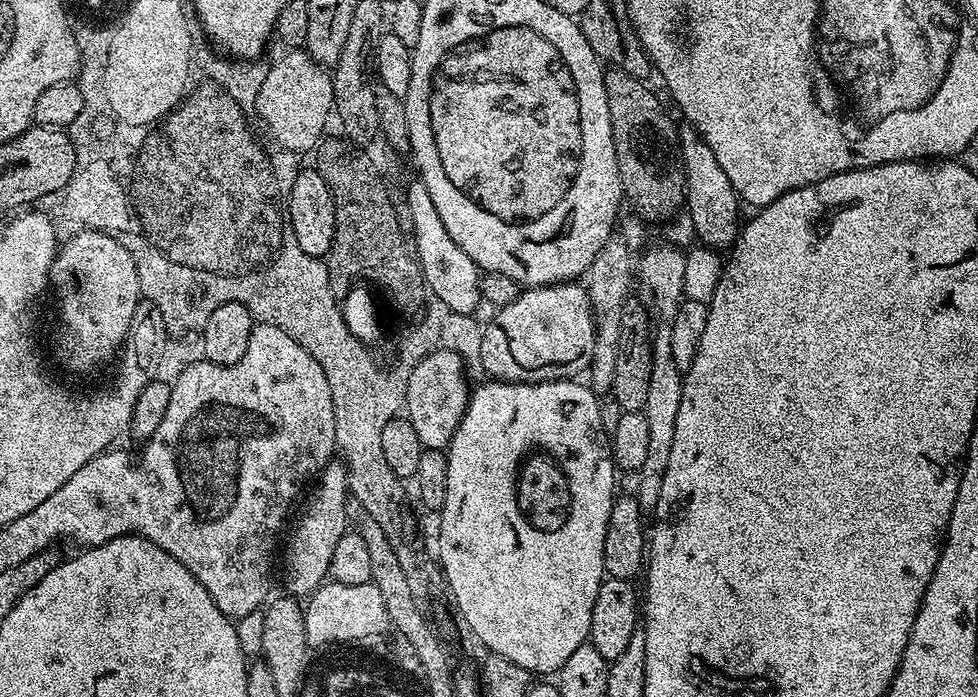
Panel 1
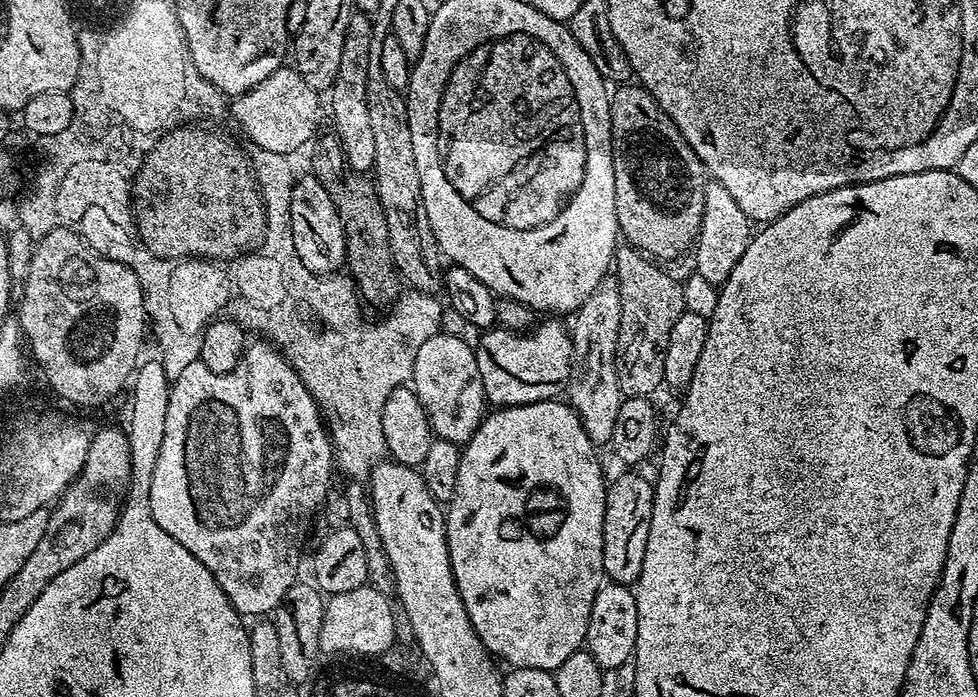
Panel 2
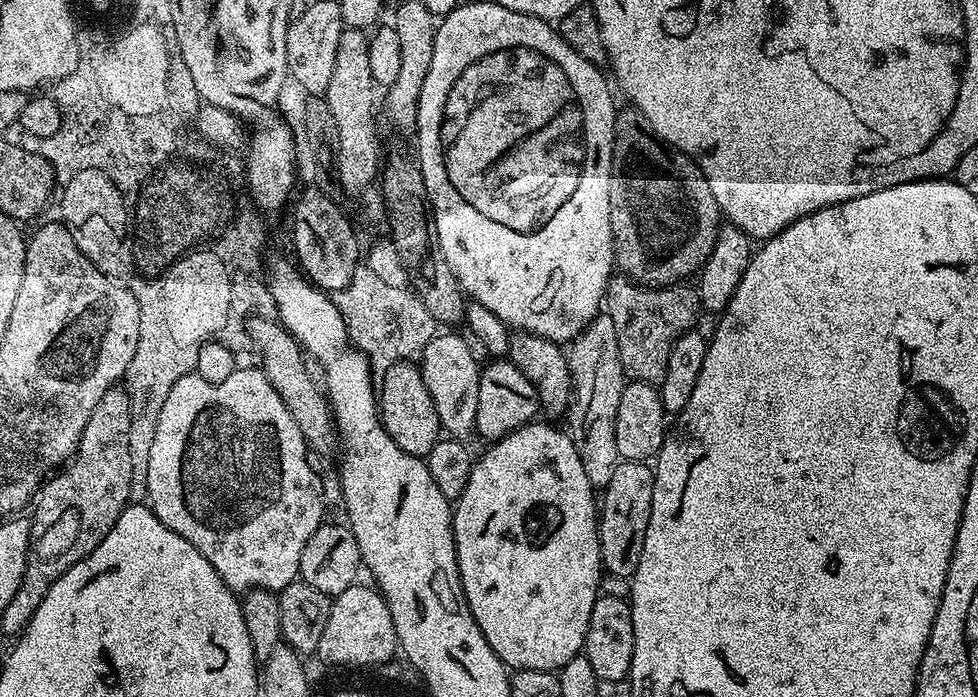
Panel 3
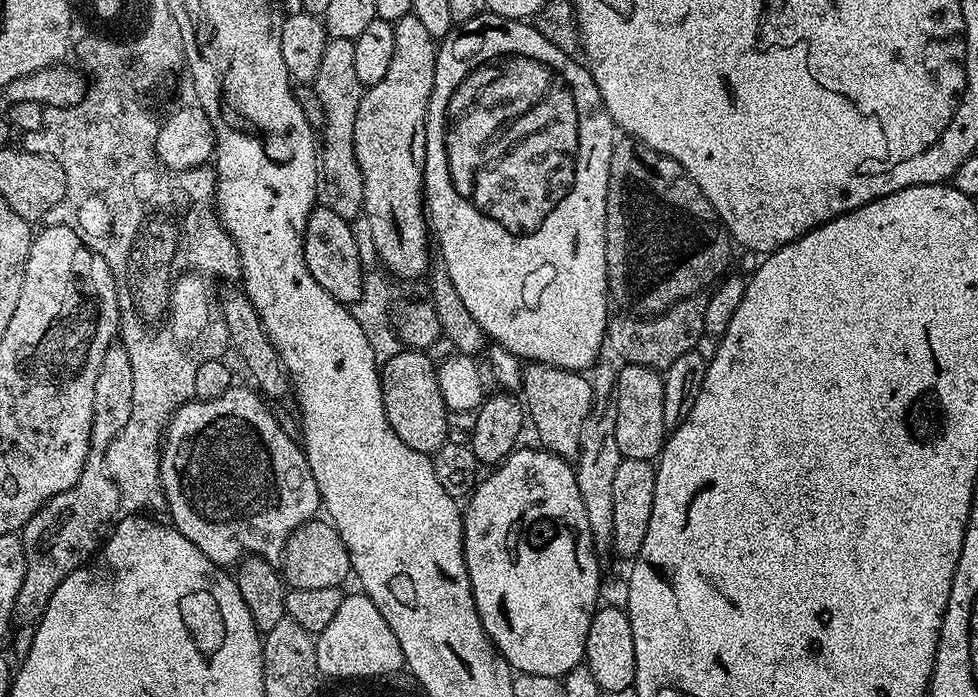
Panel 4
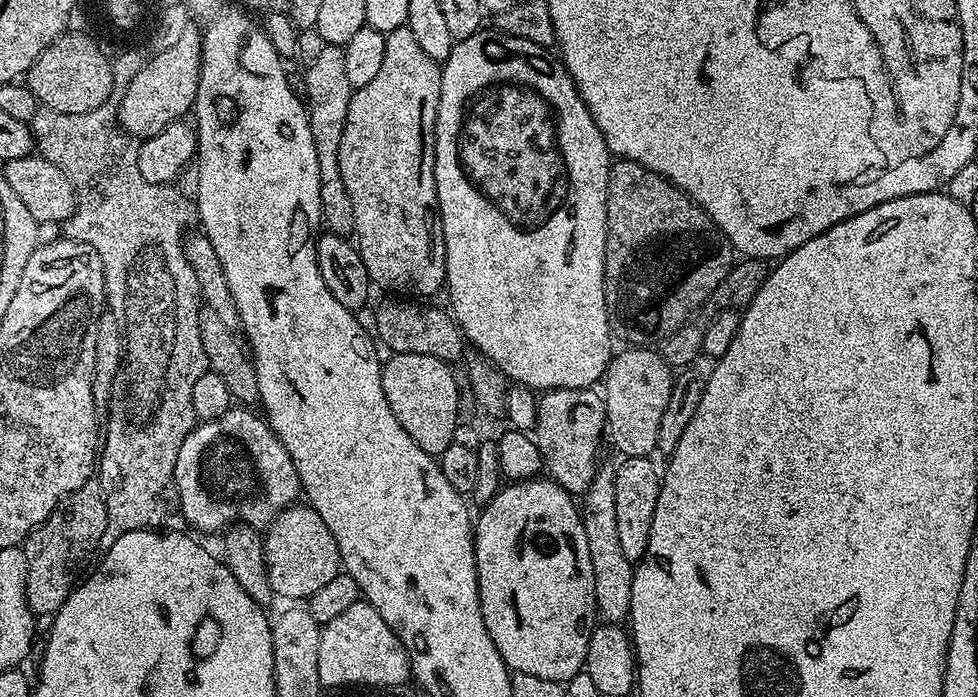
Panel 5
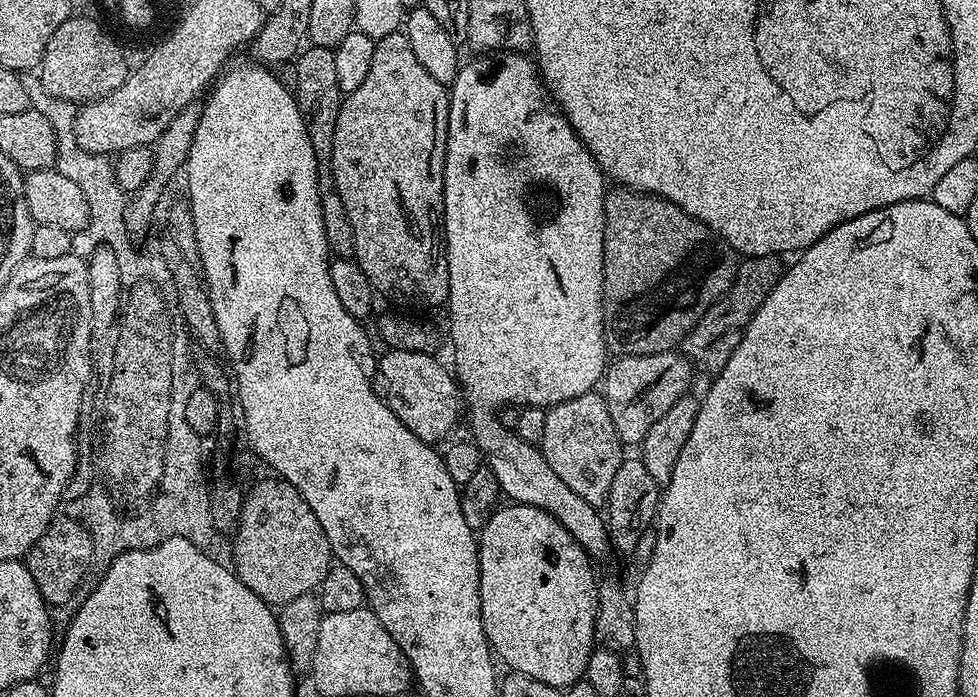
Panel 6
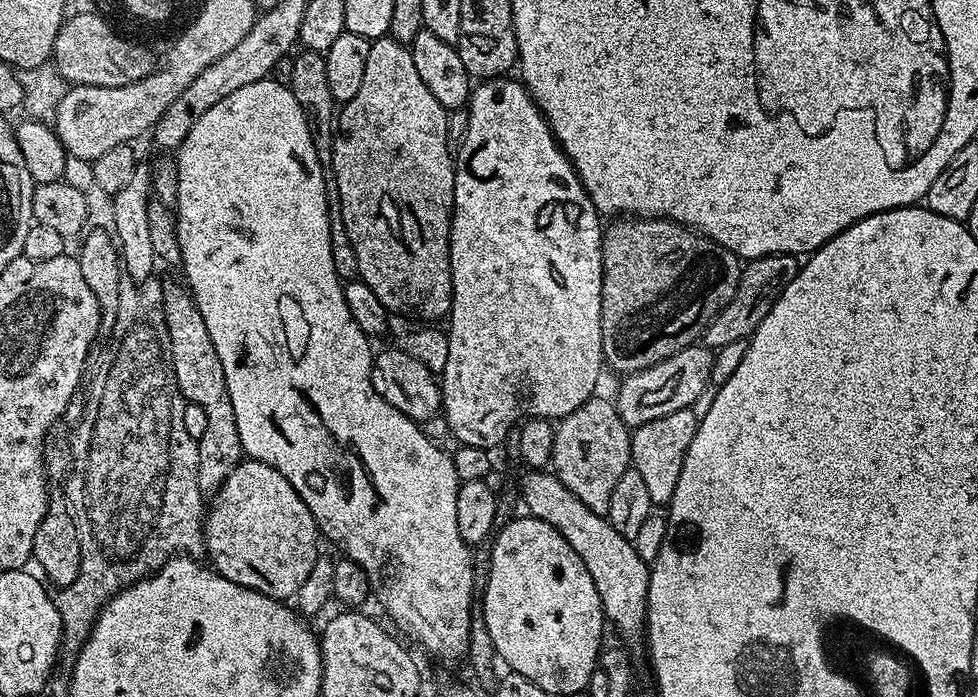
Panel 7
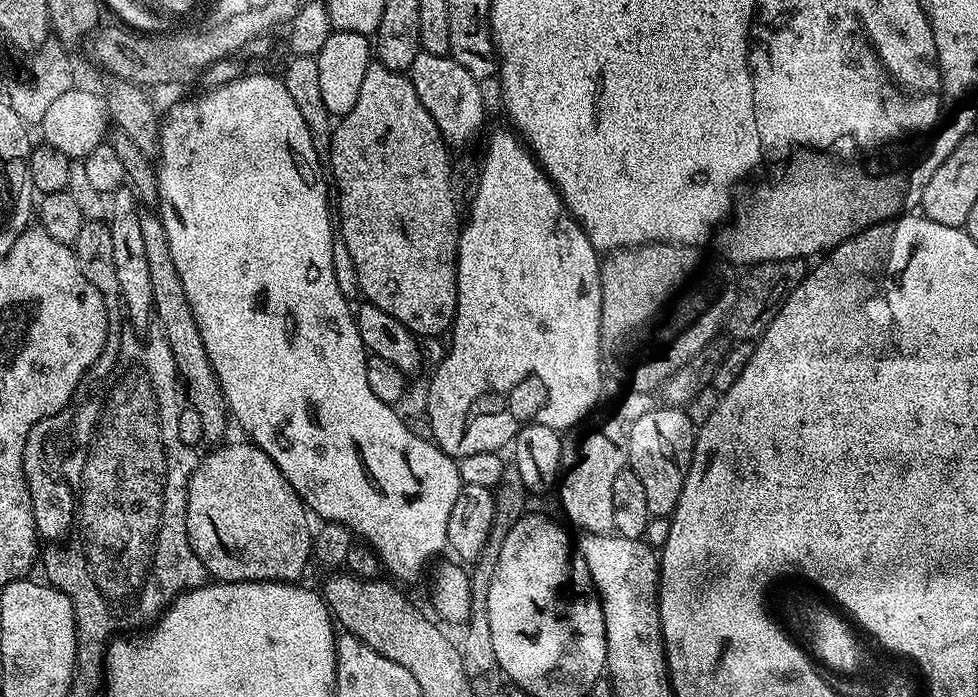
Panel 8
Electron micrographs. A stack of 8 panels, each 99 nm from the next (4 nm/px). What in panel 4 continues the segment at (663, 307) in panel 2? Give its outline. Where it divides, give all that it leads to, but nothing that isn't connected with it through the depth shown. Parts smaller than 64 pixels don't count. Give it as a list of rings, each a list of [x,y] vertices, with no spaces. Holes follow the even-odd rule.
[[[697,294],[682,298],[674,306],[670,306],[658,316],[651,318],[641,318],[635,314],[620,314],[624,316],[613,315],[608,321],[608,331],[606,333],[607,343],[612,344],[612,348],[621,356],[624,364],[641,364],[647,368],[657,370],[666,370],[676,361],[682,358],[682,354],[696,351],[696,343],[705,334],[704,315],[706,314],[707,295]]]

